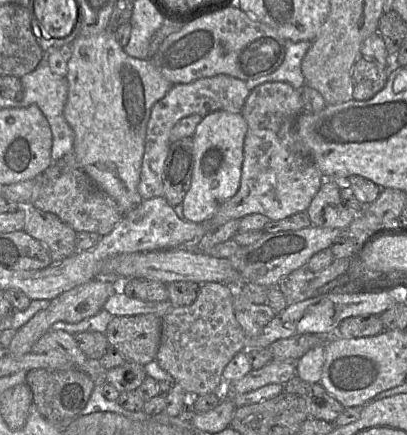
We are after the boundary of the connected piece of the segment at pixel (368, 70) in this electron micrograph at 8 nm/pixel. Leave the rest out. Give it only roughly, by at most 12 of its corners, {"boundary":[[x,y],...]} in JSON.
{"boundary":[[360,58],[352,71],[355,100],[381,91],[389,73]]}

